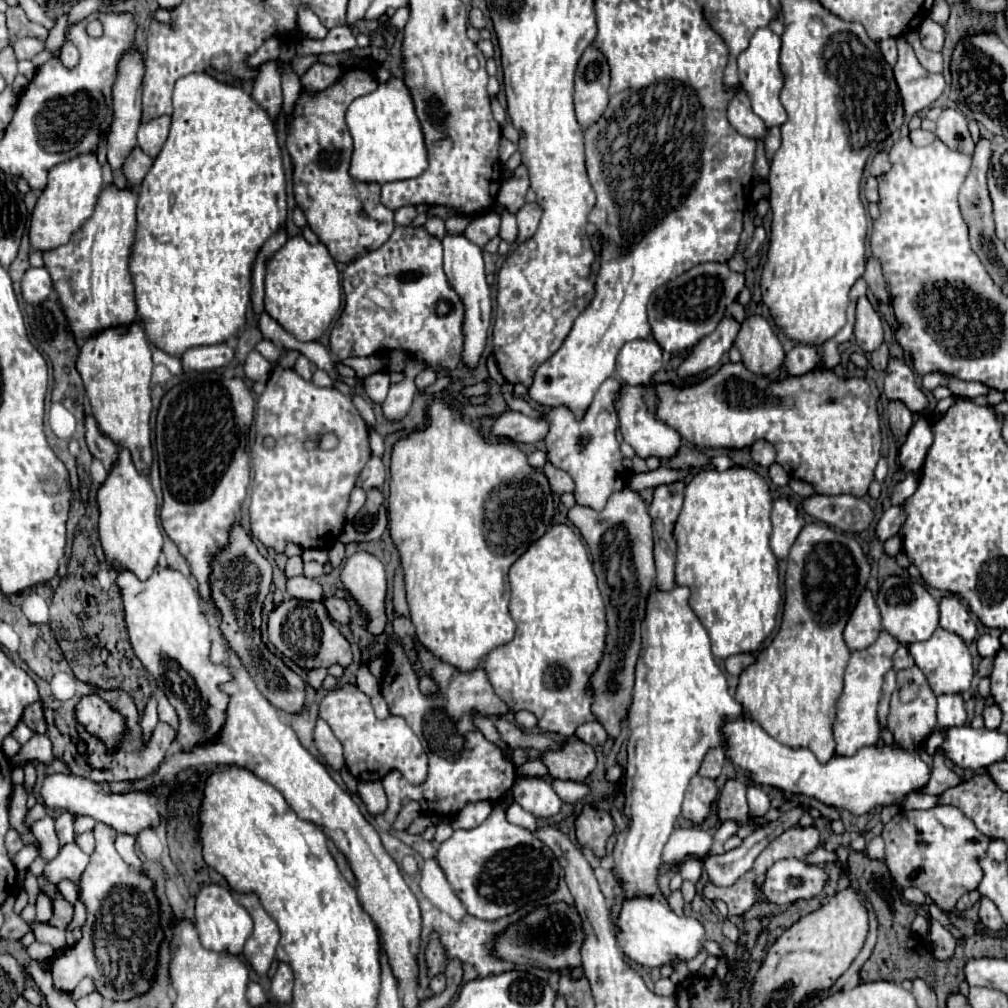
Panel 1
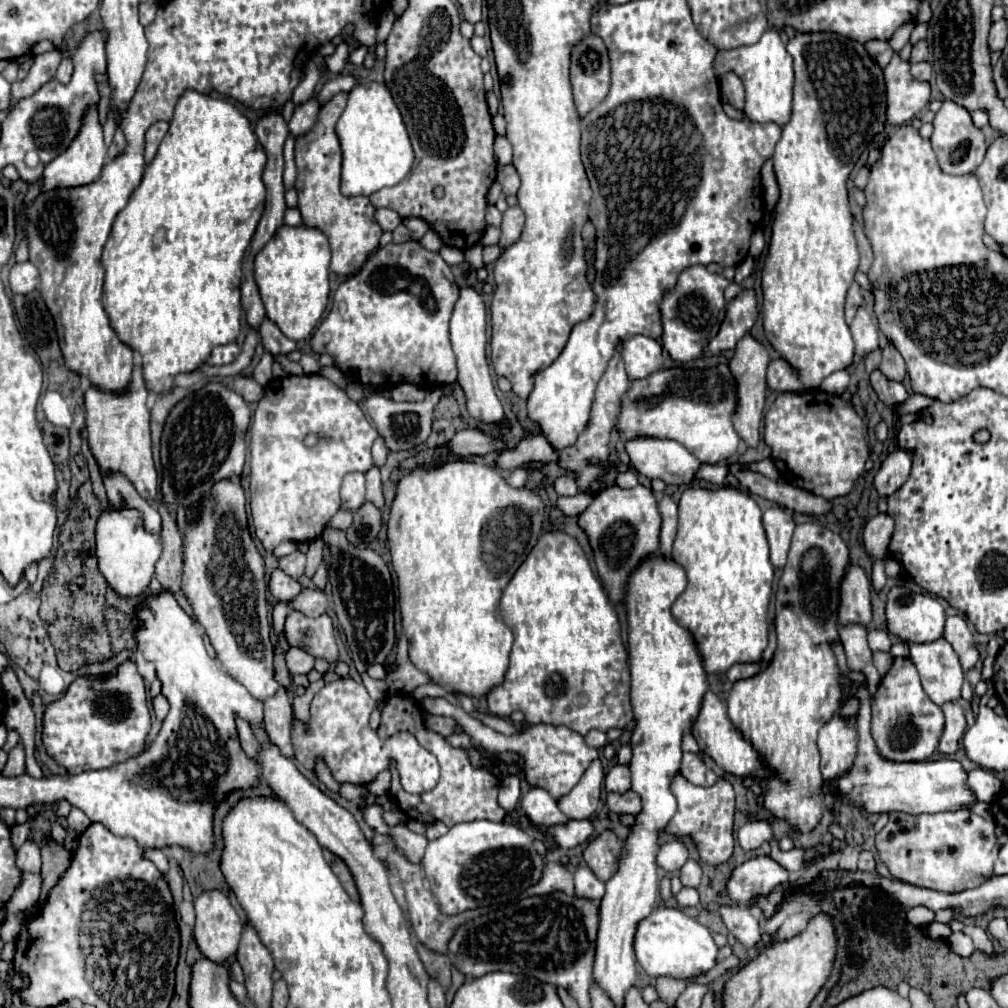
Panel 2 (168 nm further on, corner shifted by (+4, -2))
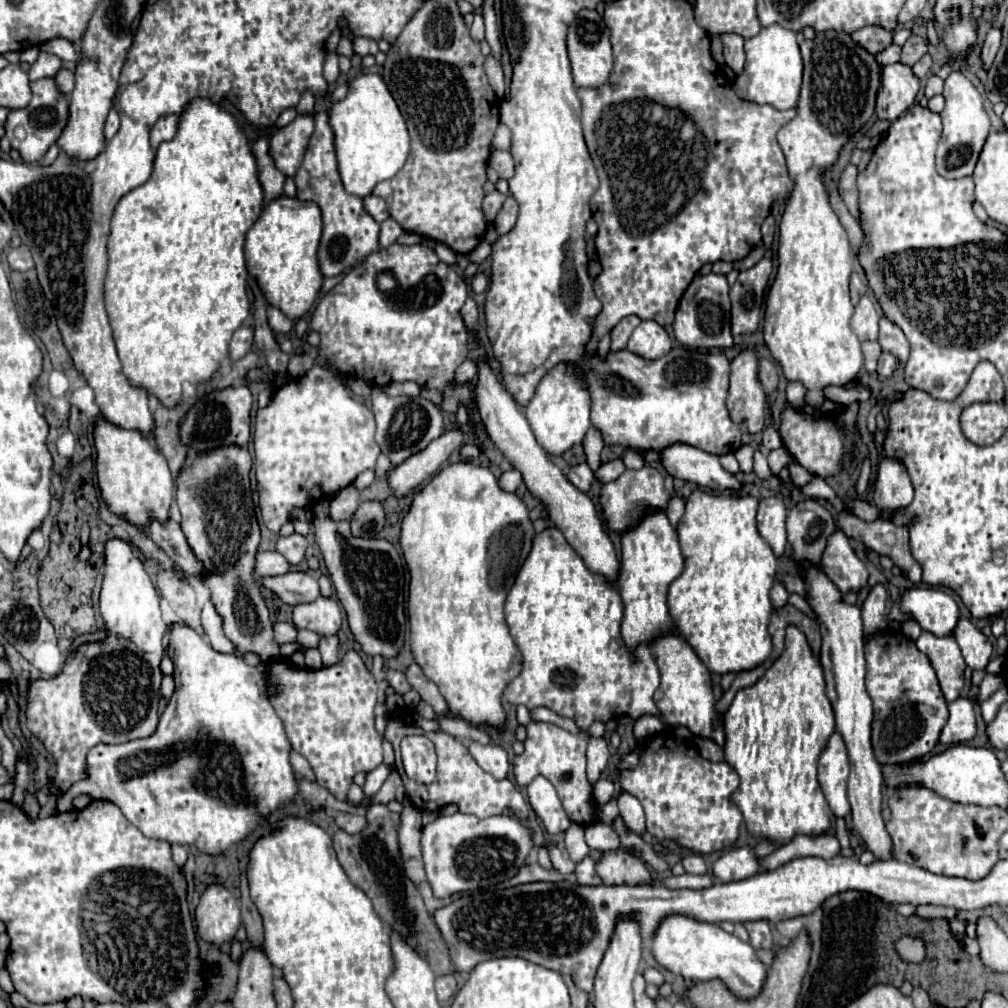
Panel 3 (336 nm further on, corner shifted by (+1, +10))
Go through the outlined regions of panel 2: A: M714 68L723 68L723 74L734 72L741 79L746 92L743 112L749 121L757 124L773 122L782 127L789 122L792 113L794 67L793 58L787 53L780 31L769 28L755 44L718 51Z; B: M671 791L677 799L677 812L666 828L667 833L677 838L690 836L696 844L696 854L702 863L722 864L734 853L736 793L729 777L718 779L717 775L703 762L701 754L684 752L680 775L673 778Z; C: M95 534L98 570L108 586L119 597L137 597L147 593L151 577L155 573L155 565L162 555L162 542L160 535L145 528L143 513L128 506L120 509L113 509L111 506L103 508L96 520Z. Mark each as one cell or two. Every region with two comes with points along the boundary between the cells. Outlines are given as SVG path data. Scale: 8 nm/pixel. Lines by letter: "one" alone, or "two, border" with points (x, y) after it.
A: one
B: two, border (679, 775), (684, 776), (692, 783), (703, 786), (715, 783), (717, 778)
C: one

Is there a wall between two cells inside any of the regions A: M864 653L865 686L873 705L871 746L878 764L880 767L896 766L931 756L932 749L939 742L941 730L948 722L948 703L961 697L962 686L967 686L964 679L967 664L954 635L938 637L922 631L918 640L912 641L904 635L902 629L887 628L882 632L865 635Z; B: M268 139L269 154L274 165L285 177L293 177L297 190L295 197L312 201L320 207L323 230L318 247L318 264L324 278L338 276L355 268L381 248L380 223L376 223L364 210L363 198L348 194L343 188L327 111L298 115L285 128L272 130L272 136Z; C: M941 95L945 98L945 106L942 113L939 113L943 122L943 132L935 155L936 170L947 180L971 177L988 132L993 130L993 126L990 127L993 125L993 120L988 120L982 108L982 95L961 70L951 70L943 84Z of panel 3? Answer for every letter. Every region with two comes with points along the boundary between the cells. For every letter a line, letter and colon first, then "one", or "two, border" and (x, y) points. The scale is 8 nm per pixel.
A: two, border (915, 641), (915, 645), (931, 663), (943, 698), (947, 703)
B: two, border (313, 115), (311, 136), (305, 147), (303, 158), (293, 177)
C: one

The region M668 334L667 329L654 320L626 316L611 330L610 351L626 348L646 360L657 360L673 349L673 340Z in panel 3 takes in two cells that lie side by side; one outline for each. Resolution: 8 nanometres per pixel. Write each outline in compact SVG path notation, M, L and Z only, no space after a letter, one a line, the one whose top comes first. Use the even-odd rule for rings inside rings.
M635 315L626 316L620 320L611 330L611 346L610 351L617 351L626 348L627 342L632 332L642 322L641 318Z
M642 320L630 336L626 349L646 360L657 360L673 349L667 329L654 320Z

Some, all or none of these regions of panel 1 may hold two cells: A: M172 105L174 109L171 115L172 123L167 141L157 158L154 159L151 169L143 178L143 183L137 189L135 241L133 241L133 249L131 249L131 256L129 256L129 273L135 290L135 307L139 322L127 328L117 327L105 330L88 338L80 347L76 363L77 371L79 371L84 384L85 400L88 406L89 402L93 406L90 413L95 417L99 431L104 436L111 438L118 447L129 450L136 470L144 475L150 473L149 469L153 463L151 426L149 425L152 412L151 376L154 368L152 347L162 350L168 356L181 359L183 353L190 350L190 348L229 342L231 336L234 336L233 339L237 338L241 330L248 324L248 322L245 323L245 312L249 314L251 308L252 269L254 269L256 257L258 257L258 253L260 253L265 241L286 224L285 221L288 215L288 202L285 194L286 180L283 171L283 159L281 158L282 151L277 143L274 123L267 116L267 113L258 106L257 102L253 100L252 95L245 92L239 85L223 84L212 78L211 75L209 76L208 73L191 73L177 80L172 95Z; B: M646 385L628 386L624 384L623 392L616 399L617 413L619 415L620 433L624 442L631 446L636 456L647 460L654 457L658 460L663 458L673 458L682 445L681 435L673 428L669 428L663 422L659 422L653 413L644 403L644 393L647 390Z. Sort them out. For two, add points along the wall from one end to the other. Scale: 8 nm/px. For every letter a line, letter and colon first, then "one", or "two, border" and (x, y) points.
A: two, border (139, 322), (146, 339), (152, 346)
B: one

